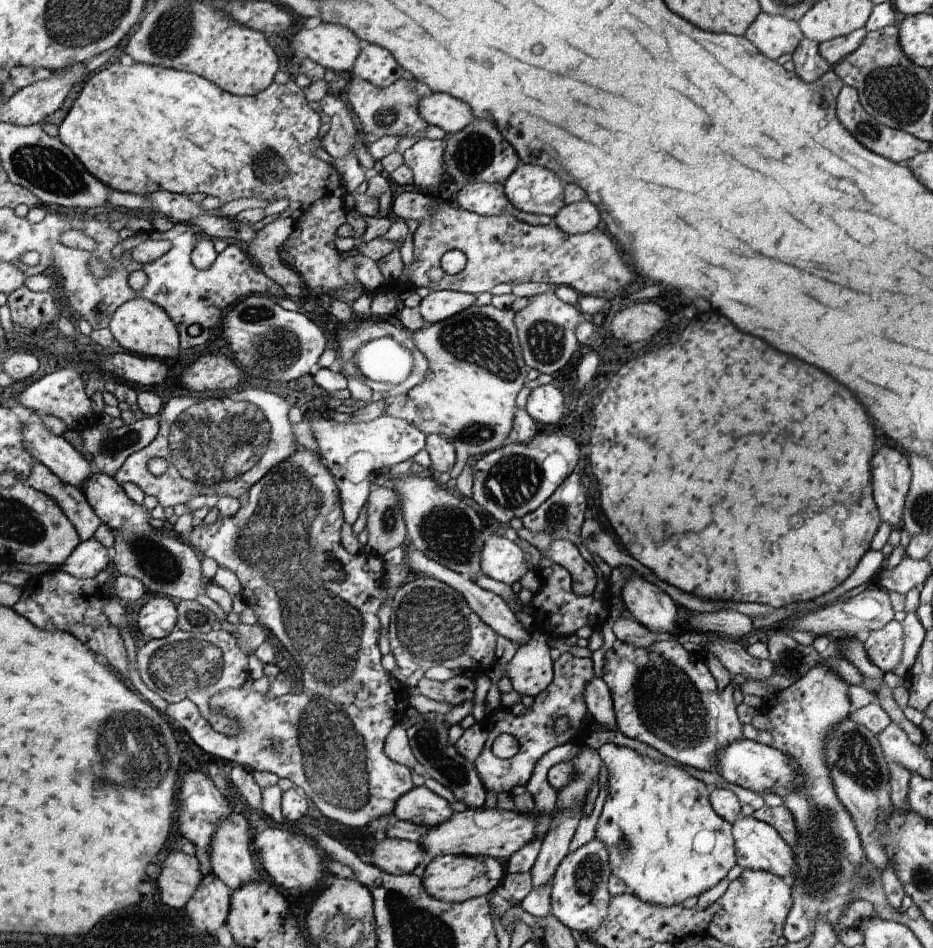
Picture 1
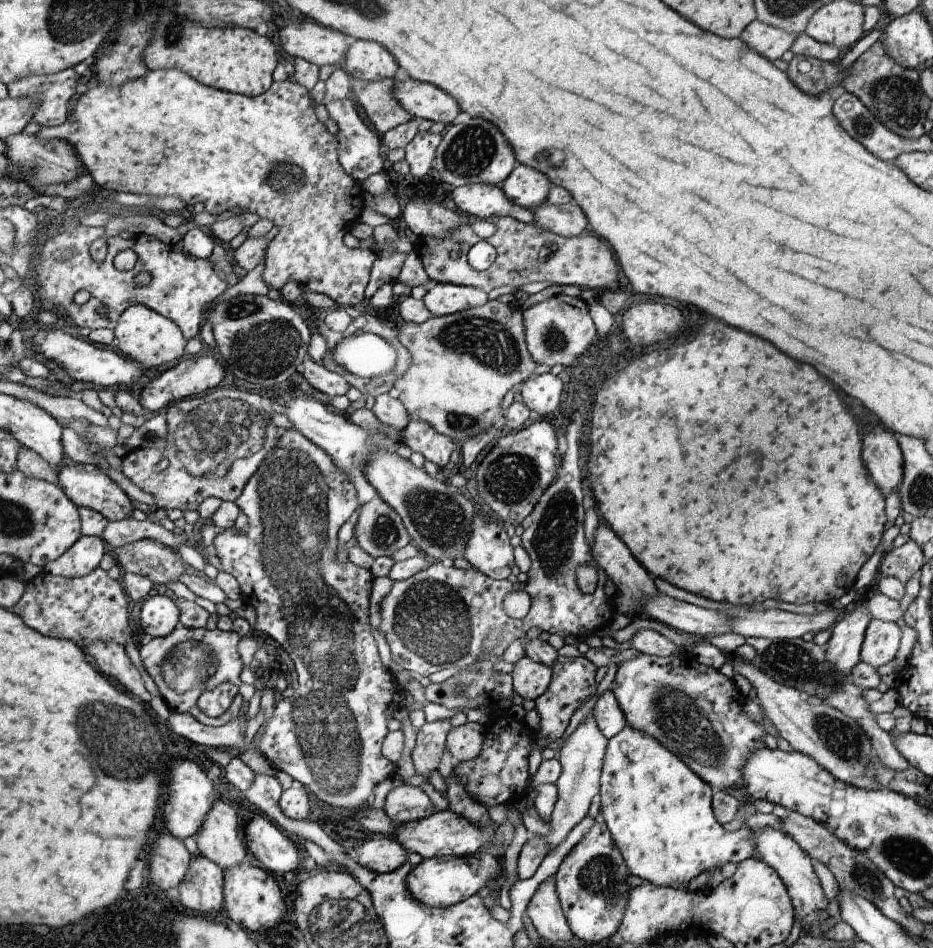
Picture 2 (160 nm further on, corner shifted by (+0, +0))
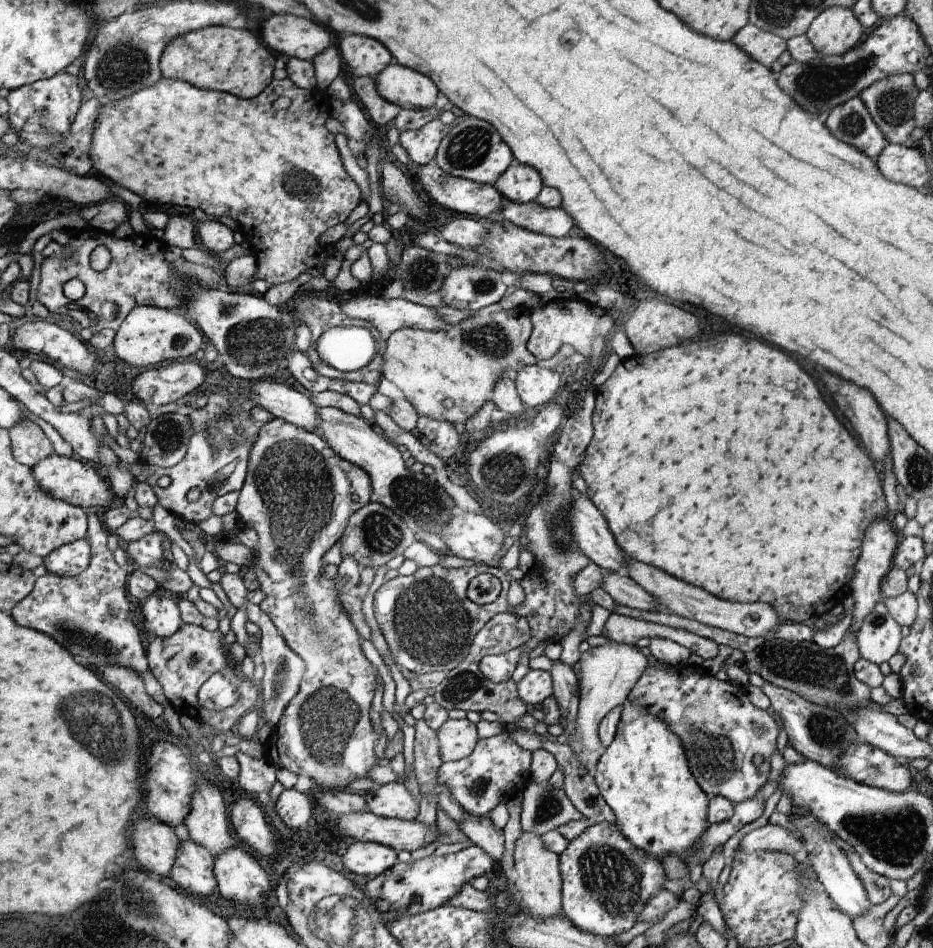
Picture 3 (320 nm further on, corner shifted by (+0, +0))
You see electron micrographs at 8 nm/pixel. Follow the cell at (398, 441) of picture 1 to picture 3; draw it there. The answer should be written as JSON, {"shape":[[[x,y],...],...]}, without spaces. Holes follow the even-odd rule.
{"shape":[[[270,378],[260,379],[251,387],[246,398],[251,399],[253,406],[265,408],[270,414],[321,436],[321,430],[317,427],[318,407],[298,390]]]}

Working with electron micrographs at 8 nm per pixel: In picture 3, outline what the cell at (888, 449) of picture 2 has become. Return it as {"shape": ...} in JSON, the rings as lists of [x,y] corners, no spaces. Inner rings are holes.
{"shape":[[[822,370],[822,380],[824,380],[824,386],[830,390],[830,394],[834,396],[836,406],[840,408],[840,412],[850,420],[850,424],[852,424],[854,430],[858,432],[858,436],[860,436],[862,444],[866,446],[866,450],[868,450],[874,458],[882,460],[882,458],[890,452],[890,441],[886,418],[884,418],[882,410],[880,410],[880,406],[876,404],[876,400],[872,398],[872,394],[870,394],[866,388],[860,388],[860,386],[856,386],[856,384],[852,384],[852,382],[840,378],[840,376],[836,376],[836,374],[830,374],[830,372],[826,372],[826,370]]]}

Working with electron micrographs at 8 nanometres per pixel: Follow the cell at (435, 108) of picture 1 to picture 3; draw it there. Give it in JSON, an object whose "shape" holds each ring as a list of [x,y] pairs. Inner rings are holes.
{"shape":[[[395,61],[386,65],[375,79],[378,94],[402,109],[430,108],[440,94],[428,76]]]}

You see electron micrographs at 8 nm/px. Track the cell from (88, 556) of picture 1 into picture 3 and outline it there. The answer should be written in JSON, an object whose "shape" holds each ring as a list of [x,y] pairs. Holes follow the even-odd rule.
{"shape":[[[86,538],[53,550],[43,561],[48,573],[61,577],[73,577],[86,570],[91,556],[91,544]]]}

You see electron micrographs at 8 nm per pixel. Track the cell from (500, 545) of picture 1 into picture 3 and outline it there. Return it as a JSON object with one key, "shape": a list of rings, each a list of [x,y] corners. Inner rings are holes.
{"shape":[[[461,513],[461,515],[453,516],[452,520],[441,526],[441,539],[446,544],[449,554],[455,554],[462,558],[470,558],[488,562],[488,566],[498,567],[499,558],[496,554],[500,549],[507,552],[502,545],[502,541],[506,538],[503,530],[498,527],[496,522],[490,521],[484,514]]]}

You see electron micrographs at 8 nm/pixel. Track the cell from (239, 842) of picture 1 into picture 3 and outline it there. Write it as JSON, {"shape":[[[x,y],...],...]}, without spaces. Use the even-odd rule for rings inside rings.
{"shape":[[[205,779],[199,780],[198,790],[193,794],[192,805],[183,823],[189,830],[190,839],[205,846],[214,858],[232,846],[230,820],[222,794],[216,785]]]}

